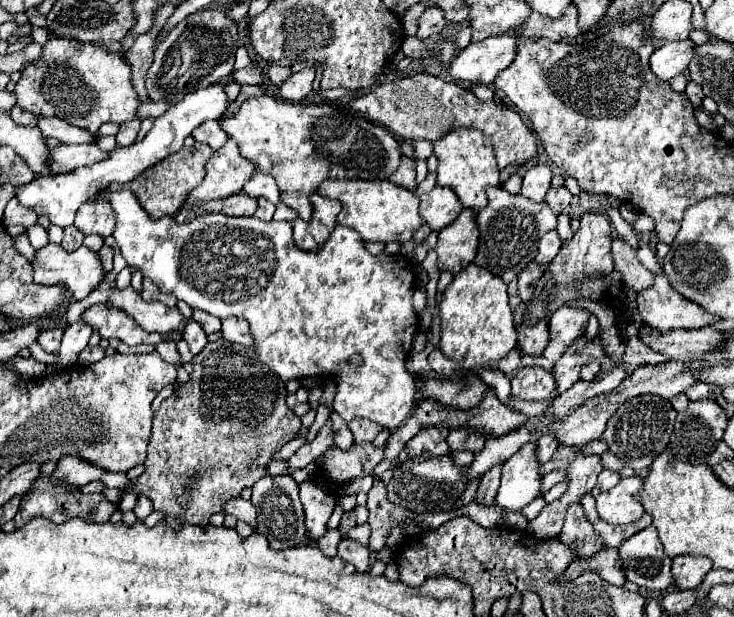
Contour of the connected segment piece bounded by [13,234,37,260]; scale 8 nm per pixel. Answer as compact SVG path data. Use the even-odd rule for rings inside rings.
M21 234L21 236L17 236L17 238L13 238L15 240L15 248L27 258L27 260L33 260L35 258L35 254L37 254L37 250L29 244L29 240L27 240L27 234Z

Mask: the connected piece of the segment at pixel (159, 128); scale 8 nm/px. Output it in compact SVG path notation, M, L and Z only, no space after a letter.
M213 84L207 88L199 88L191 94L187 94L181 102L177 102L175 106L171 106L163 116L159 116L153 124L153 128L147 132L147 136L141 142L129 144L129 146L117 146L109 158L95 162L93 166L81 166L73 172L65 172L65 174L57 174L57 176L39 176L35 178L35 182L29 182L25 186L17 186L17 200L21 202L21 206L27 206L31 210L35 210L37 214L43 214L51 220L51 224L57 224L61 228L67 228L73 224L75 220L75 212L77 208L95 192L105 190L109 184L119 182L131 182L133 178L137 178L139 174L143 174L149 166L157 164L159 160L163 160L165 156L177 152L183 146L183 140L203 122L207 120L219 120L225 112L225 108L229 106L225 90L221 84Z

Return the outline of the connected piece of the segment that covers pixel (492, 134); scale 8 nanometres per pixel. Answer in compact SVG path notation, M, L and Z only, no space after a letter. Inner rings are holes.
M415 74L411 78L401 78L377 86L373 92L353 98L349 108L369 116L369 121L393 132L401 140L429 140L435 142L455 128L479 128L493 142L493 152L499 170L511 162L523 164L537 152L535 136L525 126L521 116L509 106L497 106L495 102L481 102L469 88L455 82L445 82L443 78L431 74Z

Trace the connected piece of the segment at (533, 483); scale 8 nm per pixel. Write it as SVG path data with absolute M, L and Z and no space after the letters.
M525 444L517 454L513 454L513 458L503 464L501 484L495 498L499 508L519 512L525 504L539 496L541 476L535 448L535 444Z

